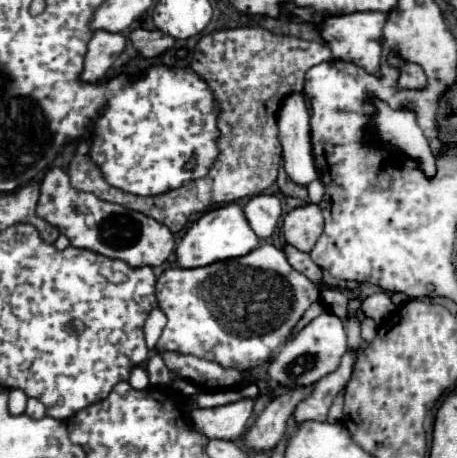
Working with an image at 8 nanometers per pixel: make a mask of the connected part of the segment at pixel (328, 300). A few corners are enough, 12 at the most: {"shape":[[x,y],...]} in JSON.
{"shape":[[322,289],[320,299],[346,319],[348,297],[336,289]]}

